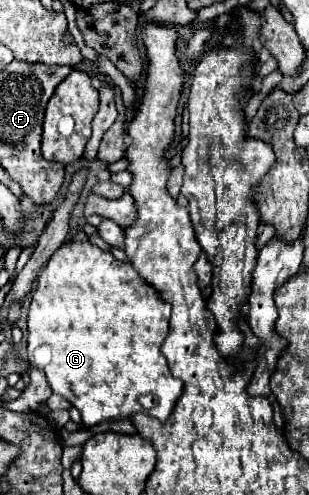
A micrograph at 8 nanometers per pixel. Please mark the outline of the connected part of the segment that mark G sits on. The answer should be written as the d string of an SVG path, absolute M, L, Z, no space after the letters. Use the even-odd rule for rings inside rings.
M66 240L44 266L38 286L32 294L27 315L27 357L32 368L40 368L52 392L66 398L82 414L82 424L92 428L104 420L128 418L134 412L144 412L148 416L166 422L174 402L180 398L184 382L170 374L168 362L160 352L160 346L168 334L170 304L160 300L150 286L142 282L138 272L120 260L116 260L108 250L100 250L88 240ZM154 394L158 406L144 410L138 404L138 396Z

